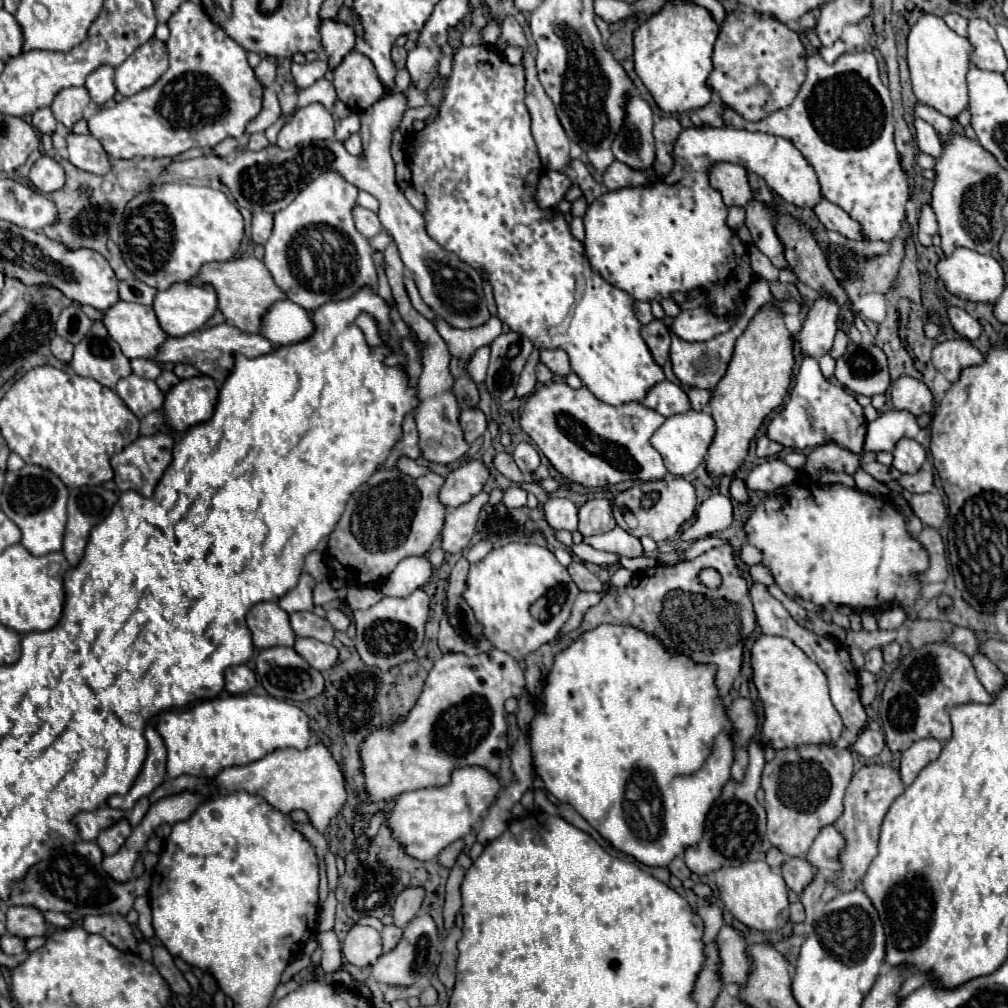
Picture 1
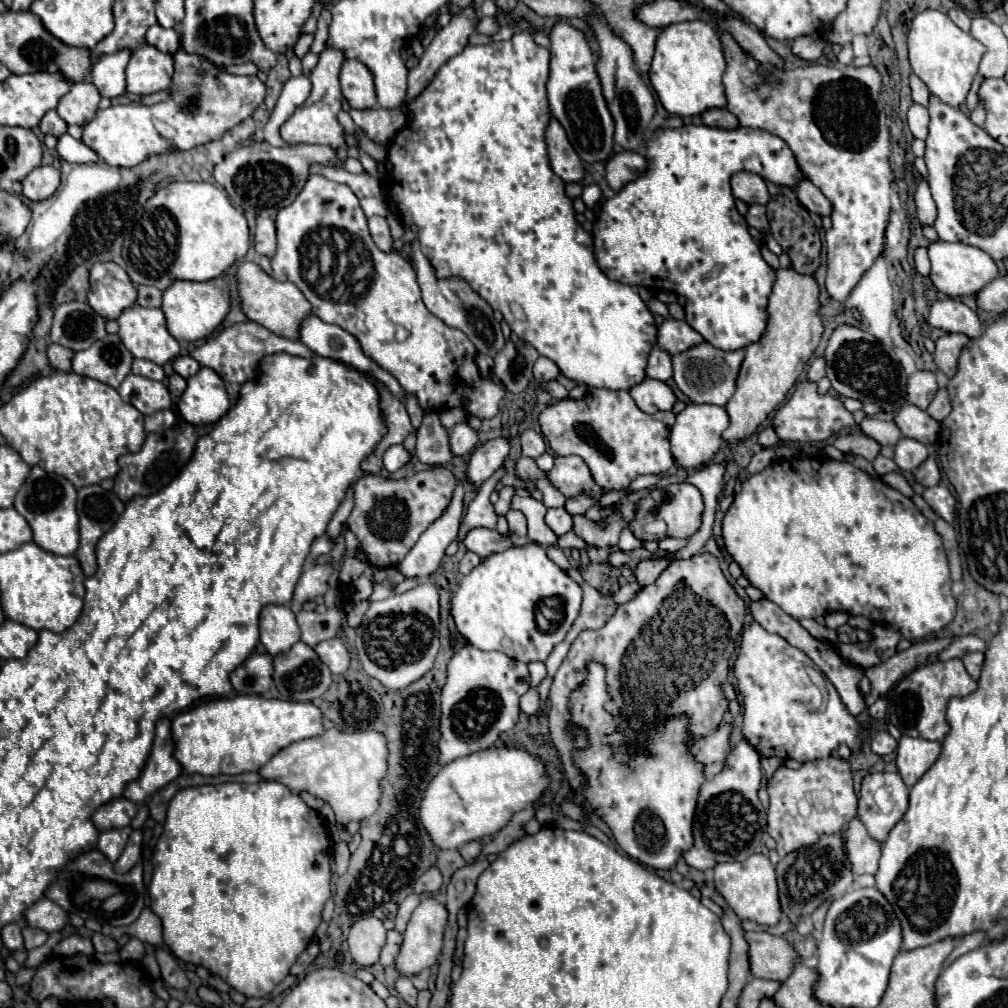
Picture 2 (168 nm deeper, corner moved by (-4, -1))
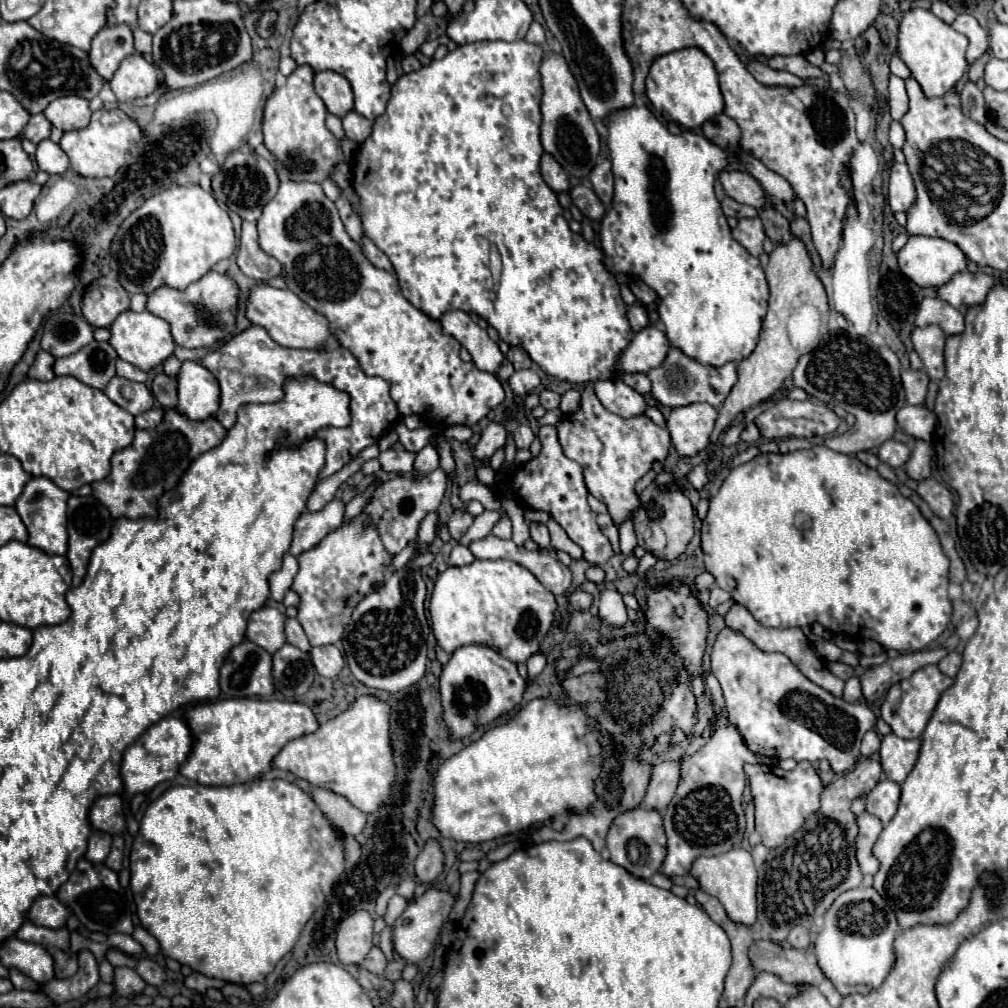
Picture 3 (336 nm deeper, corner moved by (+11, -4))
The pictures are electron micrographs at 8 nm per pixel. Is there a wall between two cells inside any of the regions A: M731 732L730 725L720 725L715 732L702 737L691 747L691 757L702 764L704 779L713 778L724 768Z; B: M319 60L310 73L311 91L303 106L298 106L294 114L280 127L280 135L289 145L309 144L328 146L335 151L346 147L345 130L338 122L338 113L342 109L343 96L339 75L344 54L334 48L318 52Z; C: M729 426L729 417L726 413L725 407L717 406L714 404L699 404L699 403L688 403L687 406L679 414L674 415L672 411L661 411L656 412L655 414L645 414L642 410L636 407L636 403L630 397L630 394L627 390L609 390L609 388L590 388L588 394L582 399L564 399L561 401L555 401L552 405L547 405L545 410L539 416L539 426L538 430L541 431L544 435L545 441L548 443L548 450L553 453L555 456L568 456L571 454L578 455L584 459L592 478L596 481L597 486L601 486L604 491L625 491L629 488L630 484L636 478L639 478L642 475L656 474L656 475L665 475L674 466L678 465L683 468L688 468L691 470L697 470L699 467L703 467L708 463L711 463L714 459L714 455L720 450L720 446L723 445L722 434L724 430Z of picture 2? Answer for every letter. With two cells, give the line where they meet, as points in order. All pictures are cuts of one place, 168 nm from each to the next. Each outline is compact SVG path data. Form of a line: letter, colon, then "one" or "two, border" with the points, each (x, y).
A: one
B: one
C: two, border (676, 415), (669, 435), (670, 449), (676, 464)

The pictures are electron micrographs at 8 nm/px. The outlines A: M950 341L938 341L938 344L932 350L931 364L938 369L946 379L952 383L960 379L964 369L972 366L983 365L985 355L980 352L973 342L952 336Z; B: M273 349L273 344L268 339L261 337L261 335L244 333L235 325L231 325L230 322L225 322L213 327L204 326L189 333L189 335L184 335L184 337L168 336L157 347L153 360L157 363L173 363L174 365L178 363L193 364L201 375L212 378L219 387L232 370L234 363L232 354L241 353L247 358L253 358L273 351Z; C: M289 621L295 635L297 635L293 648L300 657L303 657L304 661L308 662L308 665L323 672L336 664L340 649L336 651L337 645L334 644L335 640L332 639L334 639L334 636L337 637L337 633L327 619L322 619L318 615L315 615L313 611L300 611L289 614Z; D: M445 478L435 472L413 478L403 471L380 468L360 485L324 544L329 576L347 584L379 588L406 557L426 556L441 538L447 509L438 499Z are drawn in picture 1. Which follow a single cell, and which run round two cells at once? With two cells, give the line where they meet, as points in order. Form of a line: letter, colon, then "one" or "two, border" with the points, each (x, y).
A: one
B: one
C: two, border (297, 637), (311, 637), (333, 644)
D: one

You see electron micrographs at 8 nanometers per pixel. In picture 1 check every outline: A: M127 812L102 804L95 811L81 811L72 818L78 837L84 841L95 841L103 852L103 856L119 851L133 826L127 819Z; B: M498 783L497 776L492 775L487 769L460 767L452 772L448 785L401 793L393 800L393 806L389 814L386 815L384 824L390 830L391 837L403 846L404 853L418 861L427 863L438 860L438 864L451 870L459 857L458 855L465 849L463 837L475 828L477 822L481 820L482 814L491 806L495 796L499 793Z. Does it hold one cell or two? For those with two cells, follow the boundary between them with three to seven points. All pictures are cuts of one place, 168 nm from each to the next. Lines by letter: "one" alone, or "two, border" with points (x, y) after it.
A: two, border (126, 816), (122, 816), (114, 823), (103, 828), (97, 834), (95, 840)
B: two, border (462, 839), (457, 838), (448, 844), (436, 856), (437, 859)

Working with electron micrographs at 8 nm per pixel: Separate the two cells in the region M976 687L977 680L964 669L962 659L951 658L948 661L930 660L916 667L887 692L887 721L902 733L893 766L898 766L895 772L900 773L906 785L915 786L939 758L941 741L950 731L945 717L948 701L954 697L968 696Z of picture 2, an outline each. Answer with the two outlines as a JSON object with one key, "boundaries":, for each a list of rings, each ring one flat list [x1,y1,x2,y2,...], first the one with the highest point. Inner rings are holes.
{"boundaries":[[[962,659,930,660,916,667,887,692,887,721,898,728,902,735,941,742,950,731,945,717,948,701,954,697,968,696,976,687,977,680,964,669]],[[902,735,898,741,895,772,909,787,915,786,940,756,941,742]]]}

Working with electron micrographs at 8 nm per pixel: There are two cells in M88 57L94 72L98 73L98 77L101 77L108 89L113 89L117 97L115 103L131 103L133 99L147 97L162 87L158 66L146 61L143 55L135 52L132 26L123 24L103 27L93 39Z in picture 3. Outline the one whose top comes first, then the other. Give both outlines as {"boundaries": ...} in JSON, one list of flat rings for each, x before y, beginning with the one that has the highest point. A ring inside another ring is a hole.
{"boundaries":[[[132,26,103,27,88,51,89,62,107,86,125,57,135,52]],[[134,52,121,61,107,87,113,89,117,97,115,103,131,103,133,99,147,97,161,89,160,69]]]}

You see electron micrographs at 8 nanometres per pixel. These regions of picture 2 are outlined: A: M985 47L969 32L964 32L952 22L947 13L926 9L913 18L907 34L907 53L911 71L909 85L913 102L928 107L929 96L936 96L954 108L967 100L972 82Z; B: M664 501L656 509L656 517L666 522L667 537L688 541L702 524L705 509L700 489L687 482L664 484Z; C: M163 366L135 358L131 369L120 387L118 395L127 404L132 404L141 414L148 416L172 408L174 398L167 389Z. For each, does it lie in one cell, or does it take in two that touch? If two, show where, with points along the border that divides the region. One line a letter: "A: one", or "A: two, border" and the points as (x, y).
A: two, border (912, 72), (925, 85), (930, 94)
B: one
C: two, border (131, 373), (148, 377), (165, 382)

